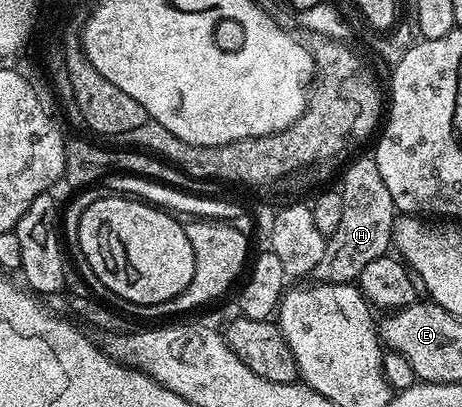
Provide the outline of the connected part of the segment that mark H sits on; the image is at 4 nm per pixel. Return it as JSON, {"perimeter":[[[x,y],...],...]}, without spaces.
{"perimeter":[[[356,155],[342,169],[343,185],[337,188],[341,194],[341,222],[337,222],[337,230],[327,237],[325,254],[315,267],[313,276],[320,284],[350,284],[358,281],[361,270],[365,270],[373,258],[388,255],[392,247],[391,235],[397,219],[395,203],[393,198],[389,198],[389,190],[381,179],[381,170],[377,170],[374,155],[363,155]]]}

